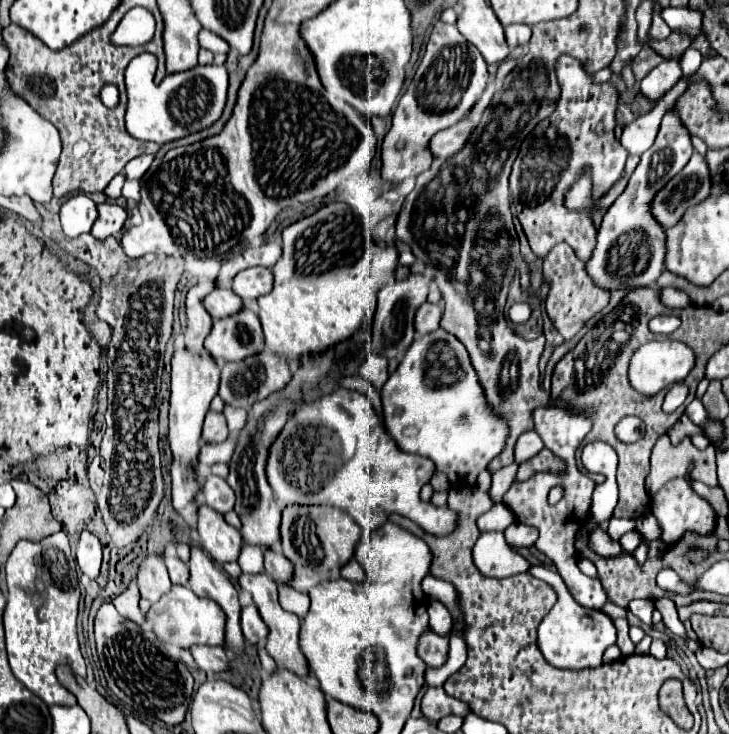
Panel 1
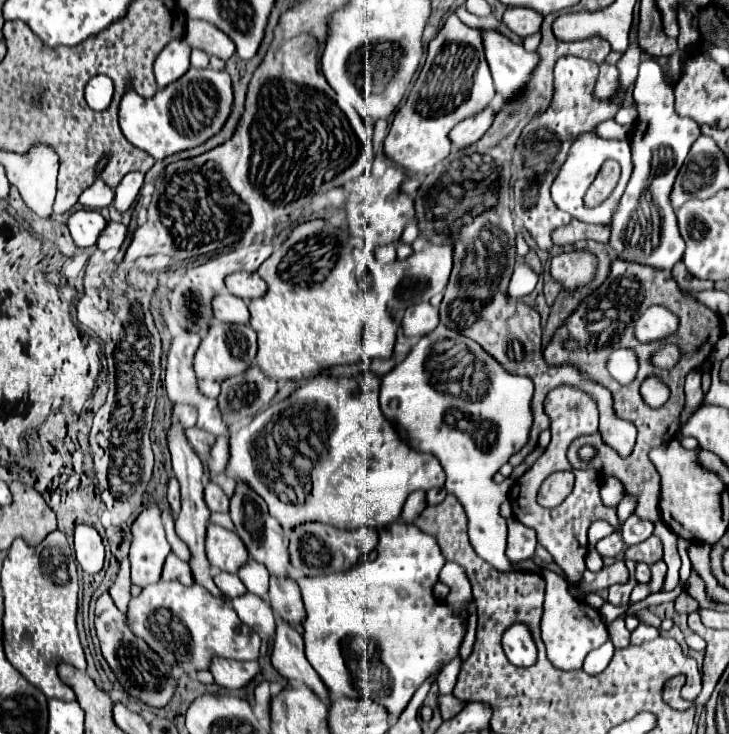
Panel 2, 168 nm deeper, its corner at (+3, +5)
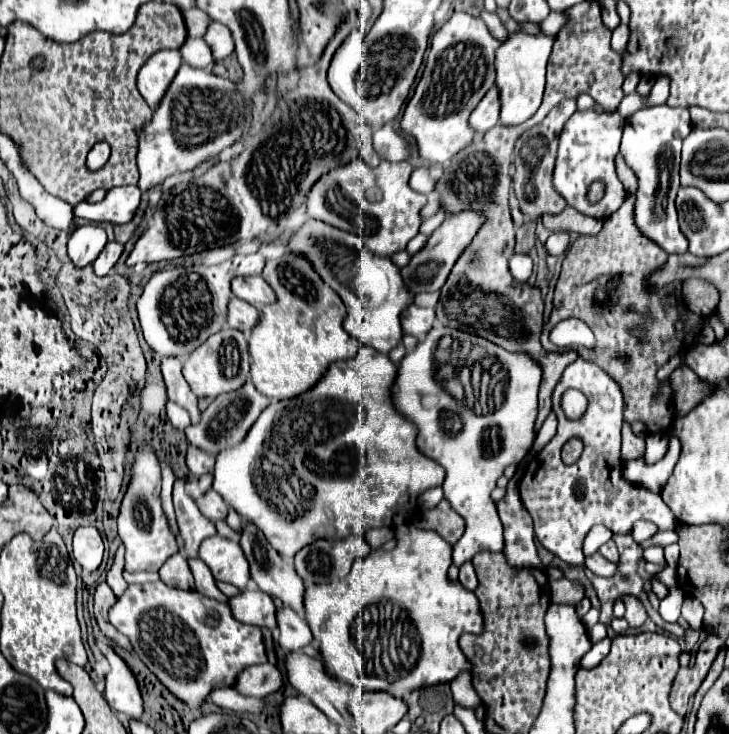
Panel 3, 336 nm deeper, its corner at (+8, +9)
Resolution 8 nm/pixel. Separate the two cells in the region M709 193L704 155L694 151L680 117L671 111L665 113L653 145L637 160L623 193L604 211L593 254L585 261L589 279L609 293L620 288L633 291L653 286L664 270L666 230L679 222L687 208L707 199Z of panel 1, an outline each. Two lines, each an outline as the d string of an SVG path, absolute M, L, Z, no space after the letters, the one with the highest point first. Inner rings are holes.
M674 112L665 113L653 145L637 160L623 193L610 204L596 231L596 243L591 258L585 261L585 271L592 283L602 290L633 291L653 286L664 270L666 231L650 214L654 194L687 165L694 153L690 133Z
M694 151L683 170L654 194L650 214L666 231L679 222L687 208L707 199L709 193L710 177L705 157Z

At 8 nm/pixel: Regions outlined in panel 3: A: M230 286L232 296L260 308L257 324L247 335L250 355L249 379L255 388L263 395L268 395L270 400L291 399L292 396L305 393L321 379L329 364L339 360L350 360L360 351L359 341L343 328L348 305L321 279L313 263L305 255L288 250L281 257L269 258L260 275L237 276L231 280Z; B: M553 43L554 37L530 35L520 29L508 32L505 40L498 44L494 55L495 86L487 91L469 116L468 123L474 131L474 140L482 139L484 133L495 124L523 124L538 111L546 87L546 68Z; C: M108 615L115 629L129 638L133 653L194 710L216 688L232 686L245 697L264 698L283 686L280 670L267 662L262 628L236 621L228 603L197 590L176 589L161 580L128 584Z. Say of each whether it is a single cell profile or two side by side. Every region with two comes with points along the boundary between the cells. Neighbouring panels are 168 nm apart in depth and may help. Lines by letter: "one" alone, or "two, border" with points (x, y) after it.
A: two, border (260, 275), (272, 288), (275, 299), (259, 307)
B: two, border (496, 85), (499, 97), (499, 122)
C: two, border (266, 662), (245, 666), (236, 675), (232, 686)

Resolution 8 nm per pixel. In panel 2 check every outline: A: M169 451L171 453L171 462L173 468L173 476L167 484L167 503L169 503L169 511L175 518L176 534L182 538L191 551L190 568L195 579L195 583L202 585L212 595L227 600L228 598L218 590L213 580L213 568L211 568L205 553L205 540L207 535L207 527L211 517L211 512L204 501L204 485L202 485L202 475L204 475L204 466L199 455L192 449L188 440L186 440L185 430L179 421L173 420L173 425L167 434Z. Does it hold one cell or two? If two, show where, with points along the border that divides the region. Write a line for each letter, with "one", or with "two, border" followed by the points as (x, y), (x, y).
A: two, border (174, 475), (180, 492), (180, 510), (176, 518)

